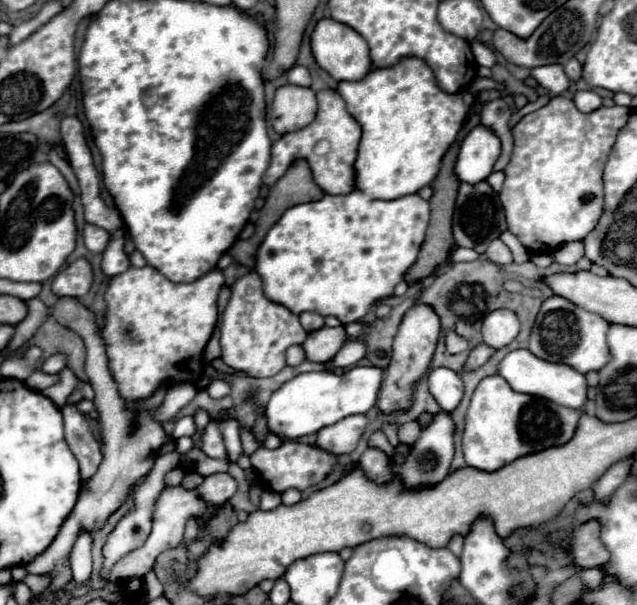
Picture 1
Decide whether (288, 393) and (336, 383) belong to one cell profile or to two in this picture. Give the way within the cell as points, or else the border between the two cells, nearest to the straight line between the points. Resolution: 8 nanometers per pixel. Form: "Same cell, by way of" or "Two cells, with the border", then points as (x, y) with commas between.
Same cell, by way of (312, 389)

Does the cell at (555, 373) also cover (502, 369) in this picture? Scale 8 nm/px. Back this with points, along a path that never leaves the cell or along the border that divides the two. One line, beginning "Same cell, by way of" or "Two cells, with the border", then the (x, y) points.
Same cell, by way of (529, 379)

